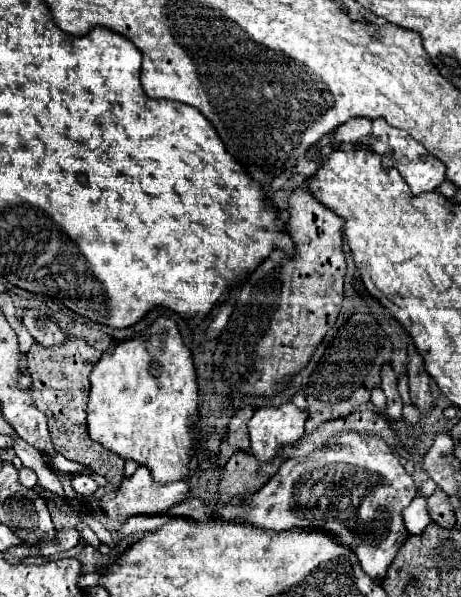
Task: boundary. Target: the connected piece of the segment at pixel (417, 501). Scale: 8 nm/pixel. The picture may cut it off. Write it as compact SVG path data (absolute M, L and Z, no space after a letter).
M415 496L413 502L403 510L405 526L409 534L421 534L427 524L431 524L429 508L427 508L427 496Z

